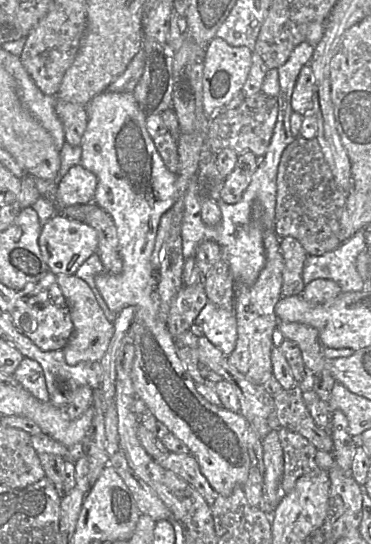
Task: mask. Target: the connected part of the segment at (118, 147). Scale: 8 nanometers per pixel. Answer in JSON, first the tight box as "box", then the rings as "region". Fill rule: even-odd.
{"box":[81,90,256,495],"region":[[[106,90],[91,99],[84,106],[87,126],[82,136],[81,166],[97,178],[93,202],[112,217],[117,230],[118,251],[122,259],[122,271],[111,274],[104,271],[95,277],[95,284],[113,316],[127,306],[135,307],[132,320],[134,357],[131,380],[137,398],[140,398],[158,421],[164,424],[189,448],[198,461],[201,473],[210,485],[221,495],[230,495],[248,478],[252,465],[256,465],[256,454],[251,447],[251,425],[239,412],[233,412],[221,405],[209,402],[201,395],[195,381],[184,367],[175,350],[175,338],[167,324],[158,320],[159,298],[157,276],[151,263],[160,219],[184,194],[179,190],[179,177],[164,164],[152,138],[146,130],[146,116],[138,107],[133,93],[118,93]]]}

